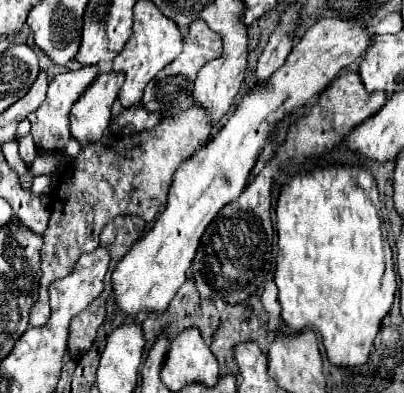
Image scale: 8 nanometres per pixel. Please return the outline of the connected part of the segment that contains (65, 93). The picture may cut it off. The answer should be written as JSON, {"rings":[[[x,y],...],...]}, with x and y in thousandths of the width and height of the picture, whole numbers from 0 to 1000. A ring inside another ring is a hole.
{"rings":[[[205,168],[200,178],[171,178],[171,183],[156,183],[156,188],[141,188],[121,204],[116,214],[116,249],[106,254],[106,265],[77,285],[67,295],[67,305],[77,310],[77,341],[82,351],[92,356],[97,377],[101,382],[116,382],[116,387],[136,387],[146,377],[156,377],[176,346],[171,346],[171,280],[176,270],[186,265],[186,254],[196,254],[196,244],[210,234],[210,224],[225,219],[225,209],[235,204],[235,193],[245,188],[245,168]]]}

